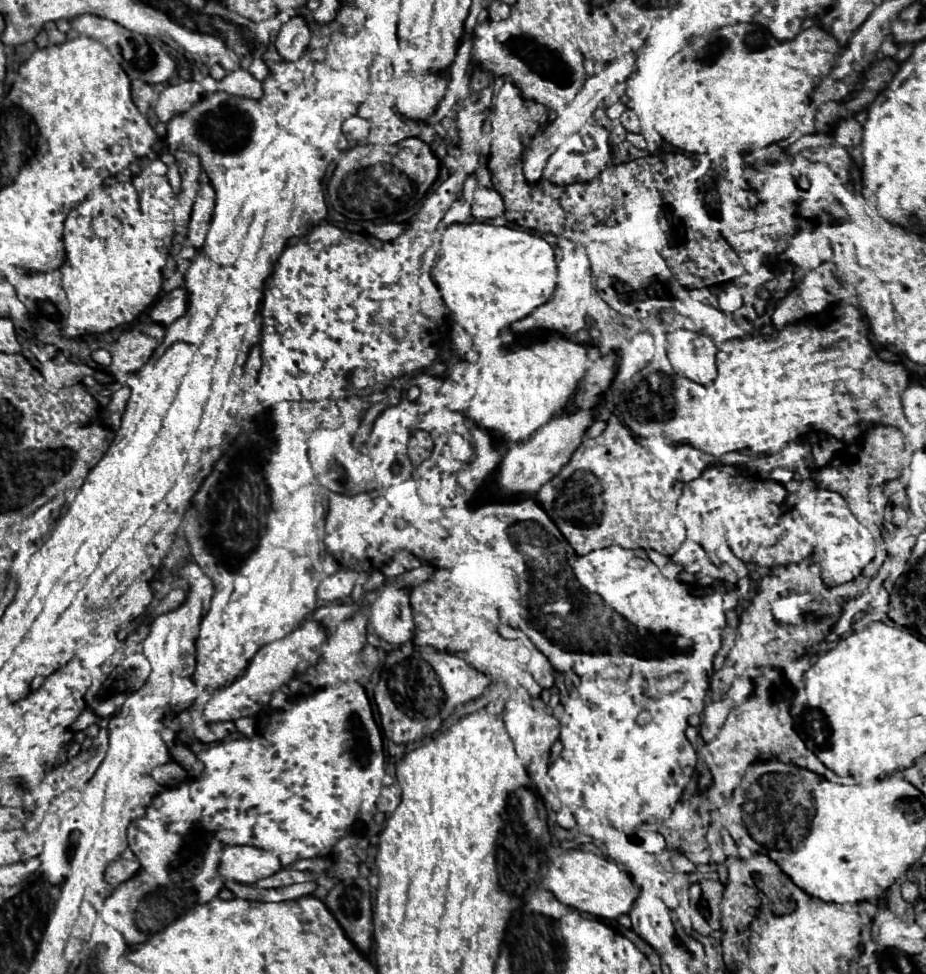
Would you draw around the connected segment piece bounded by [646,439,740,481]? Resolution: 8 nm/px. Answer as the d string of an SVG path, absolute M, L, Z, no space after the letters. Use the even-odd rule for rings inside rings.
M660 439L648 441L646 447L666 463L670 475L674 475L678 481L692 481L692 479L700 477L700 473L704 469L708 469L710 465L716 465L716 463L736 465L736 459L740 457L740 453L728 453L728 455L716 459L690 445L676 445L676 447L662 445Z

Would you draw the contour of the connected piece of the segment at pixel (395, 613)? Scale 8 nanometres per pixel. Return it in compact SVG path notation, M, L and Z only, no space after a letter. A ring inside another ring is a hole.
M424 565L406 571L400 579L388 583L378 597L370 603L370 625L378 637L398 647L412 639L414 635L414 611L410 609L410 599L406 597L406 585L416 585L432 577Z

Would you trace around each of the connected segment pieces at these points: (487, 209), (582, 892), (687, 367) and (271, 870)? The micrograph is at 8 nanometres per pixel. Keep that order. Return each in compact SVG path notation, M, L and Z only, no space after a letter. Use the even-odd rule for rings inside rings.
M480 189L476 203L472 207L472 215L476 221L494 219L504 213L504 201L492 189Z
M570 849L562 853L562 857L552 861L552 865L542 877L542 885L550 893L554 893L562 905L574 911L590 913L600 919L616 919L620 915L626 915L630 911L630 905L638 897L636 887L626 877L624 865L580 849Z
M686 329L674 331L666 353L672 359L676 373L682 377L696 383L708 383L716 377L716 347L702 333Z
M230 845L224 849L220 873L228 881L254 885L258 879L274 875L280 869L280 861L276 861L276 855L272 855L270 851L258 847Z

